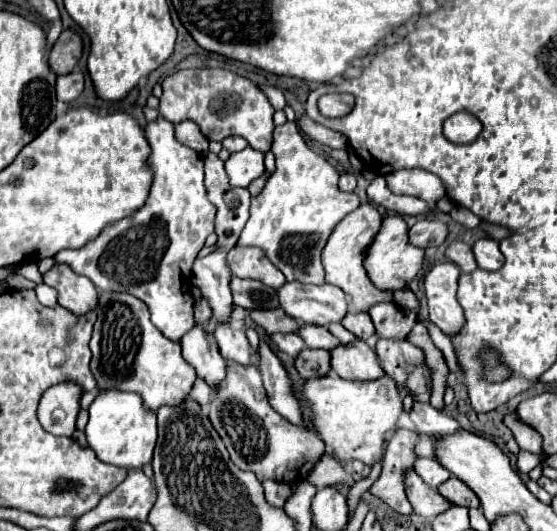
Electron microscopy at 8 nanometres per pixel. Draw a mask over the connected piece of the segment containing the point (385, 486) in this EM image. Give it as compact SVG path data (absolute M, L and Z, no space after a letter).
M397 429L397 433L391 437L387 453L383 457L383 469L379 479L371 485L371 493L375 497L379 497L381 501L385 501L393 511L399 513L401 507L401 515L413 513L405 491L403 491L403 473L405 469L413 467L413 461L417 459L413 453L413 445L415 445L417 433L407 431L407 429Z

